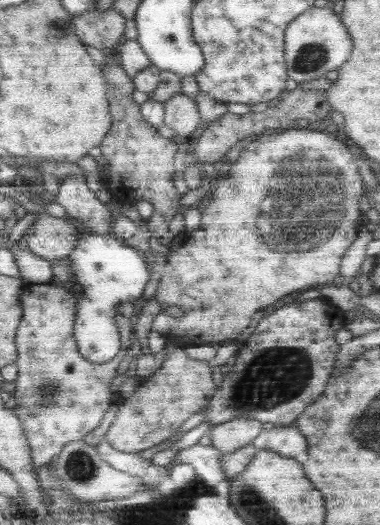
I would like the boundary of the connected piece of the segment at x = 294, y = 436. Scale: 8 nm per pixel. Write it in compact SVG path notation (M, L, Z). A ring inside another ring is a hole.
M295 423L286 426L276 425L269 431L262 430L251 444L258 450L271 450L282 456L294 458L298 462L306 460L306 450L309 448L307 438L302 436Z

